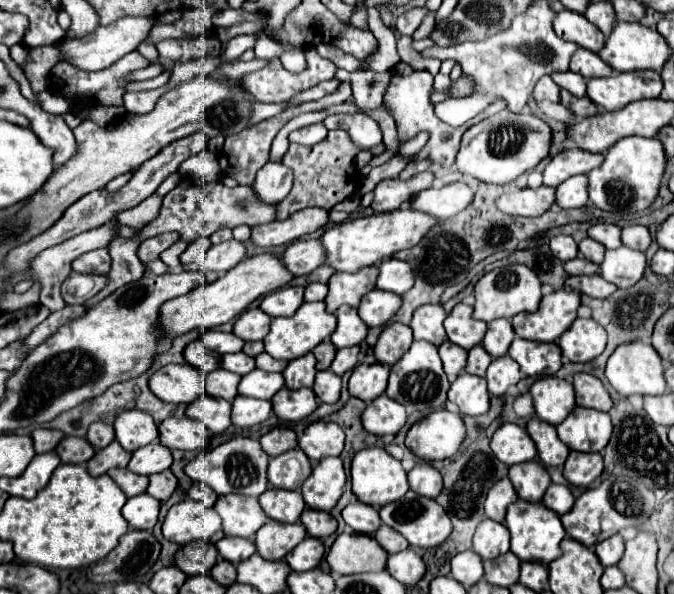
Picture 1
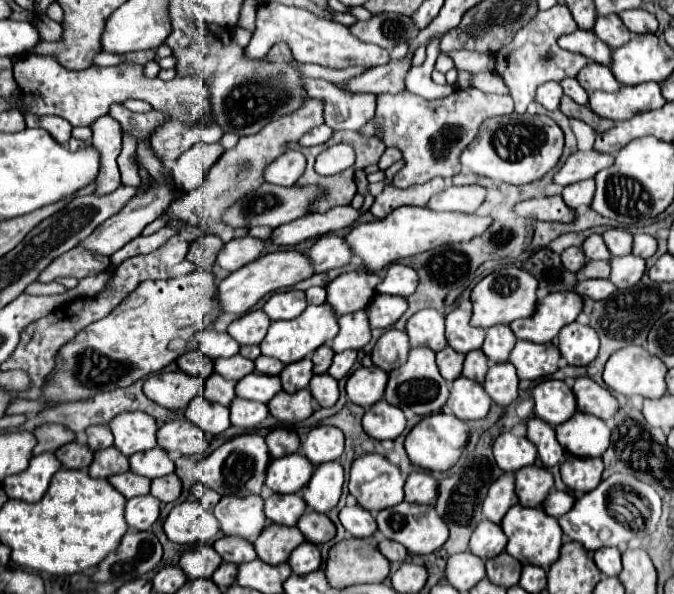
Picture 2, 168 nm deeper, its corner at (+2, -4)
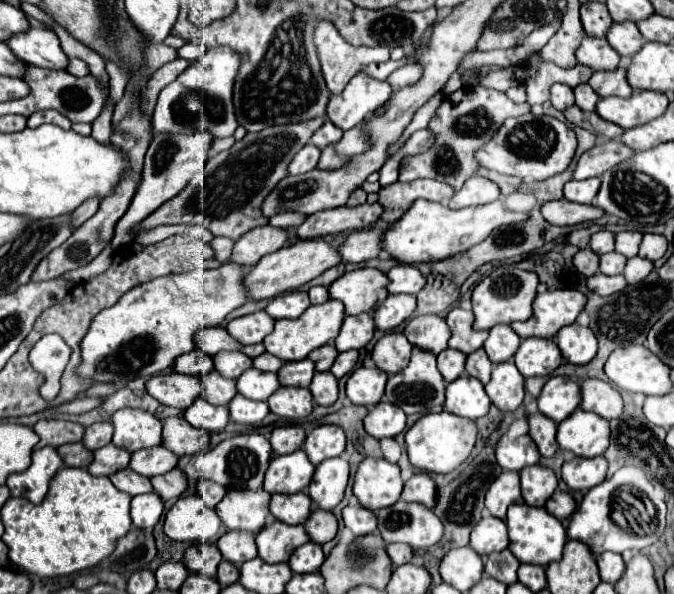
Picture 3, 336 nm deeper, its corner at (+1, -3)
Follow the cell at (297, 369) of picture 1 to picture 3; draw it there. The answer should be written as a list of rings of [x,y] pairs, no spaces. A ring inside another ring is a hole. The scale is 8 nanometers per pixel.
[[[310,359],[284,363],[282,371],[278,371],[280,385],[284,387],[308,387],[312,377],[314,377],[314,363]]]

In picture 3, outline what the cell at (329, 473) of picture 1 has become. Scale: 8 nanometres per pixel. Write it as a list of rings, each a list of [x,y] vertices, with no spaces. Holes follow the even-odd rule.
[[[344,457],[326,459],[316,467],[312,483],[308,485],[310,499],[324,511],[332,511],[344,497],[348,485],[348,461]]]

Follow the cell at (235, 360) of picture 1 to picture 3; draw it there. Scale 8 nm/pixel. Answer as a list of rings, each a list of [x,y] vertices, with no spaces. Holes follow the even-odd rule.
[[[228,351],[214,355],[214,369],[226,379],[238,379],[246,369],[252,367],[252,359],[242,355],[242,351]]]

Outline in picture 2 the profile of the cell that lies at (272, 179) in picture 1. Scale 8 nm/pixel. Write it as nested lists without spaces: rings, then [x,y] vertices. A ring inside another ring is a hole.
[[[285,152],[265,170],[265,180],[271,184],[293,186],[305,172],[305,156],[301,152]]]

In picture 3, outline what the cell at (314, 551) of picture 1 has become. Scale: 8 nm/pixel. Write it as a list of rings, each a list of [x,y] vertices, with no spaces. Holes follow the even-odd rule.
[[[312,541],[298,547],[288,561],[288,565],[294,573],[316,573],[322,563],[324,563],[322,547],[318,543],[312,543]]]

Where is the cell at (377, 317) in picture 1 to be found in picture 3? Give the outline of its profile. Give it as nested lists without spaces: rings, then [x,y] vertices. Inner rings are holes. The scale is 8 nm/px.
[[[388,295],[384,303],[374,311],[374,323],[382,331],[392,331],[406,321],[416,309],[414,295]]]

